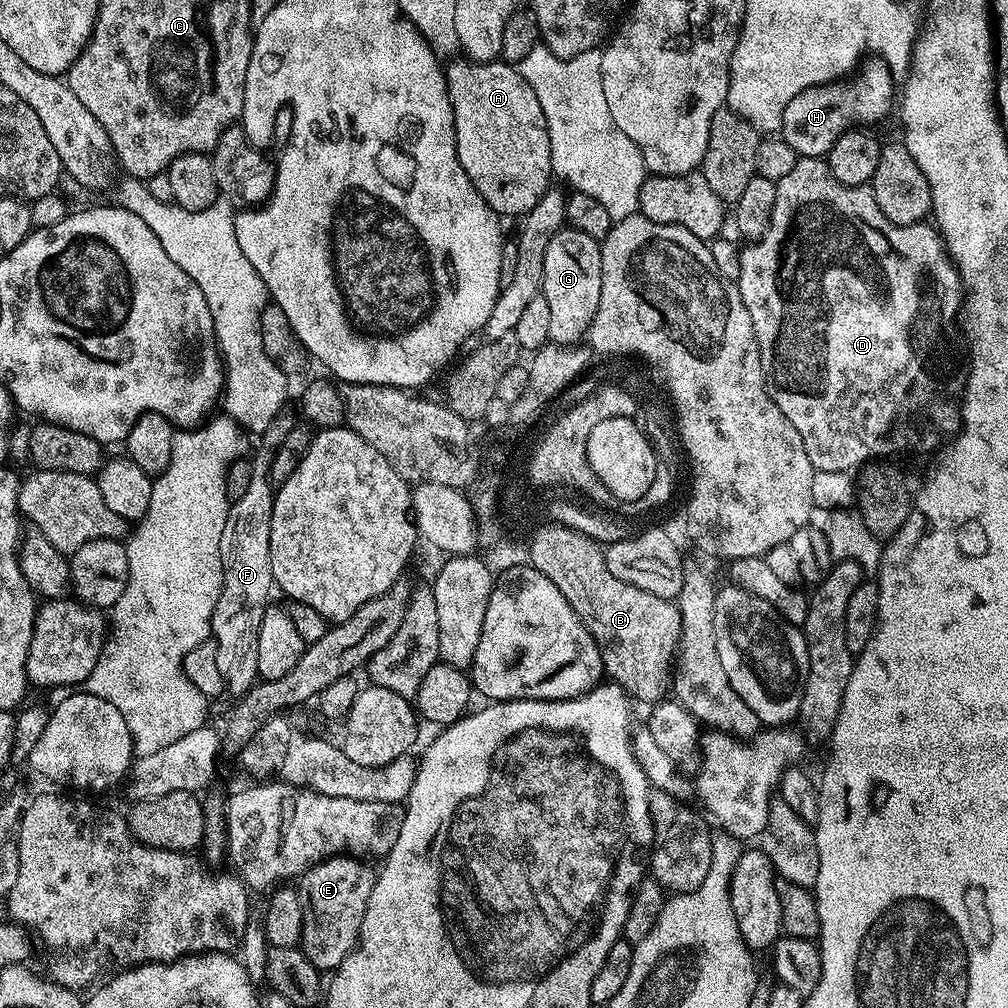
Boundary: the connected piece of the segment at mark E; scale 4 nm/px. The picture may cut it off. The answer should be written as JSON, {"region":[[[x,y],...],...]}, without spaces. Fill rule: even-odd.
{"region":[[[356,854],[328,856],[298,877],[298,891],[304,911],[298,947],[304,957],[314,962],[314,966],[324,974],[335,973],[360,942],[362,922],[366,918],[370,890],[374,890],[376,872],[359,858]]]}

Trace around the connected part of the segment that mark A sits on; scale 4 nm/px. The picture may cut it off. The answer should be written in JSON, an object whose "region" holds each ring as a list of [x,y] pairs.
{"region":[[[456,58],[449,64],[446,81],[454,110],[458,162],[493,213],[523,217],[554,180],[550,138],[538,94],[530,90],[519,67],[499,59],[473,62]]]}

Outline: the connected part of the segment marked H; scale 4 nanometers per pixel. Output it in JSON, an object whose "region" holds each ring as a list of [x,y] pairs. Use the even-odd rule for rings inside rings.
{"region":[[[868,58],[859,65],[858,71],[851,77],[851,80],[853,79],[852,84],[844,84],[848,82],[819,84],[814,89],[799,92],[794,98],[790,98],[788,108],[782,114],[779,135],[787,140],[791,148],[796,149],[797,157],[827,157],[828,148],[834,146],[834,142],[844,133],[846,126],[870,126],[866,124],[874,123],[876,116],[882,115],[884,111],[890,111],[891,108],[893,111],[894,96],[892,100],[892,76],[894,76],[893,71],[886,67],[881,59]]]}

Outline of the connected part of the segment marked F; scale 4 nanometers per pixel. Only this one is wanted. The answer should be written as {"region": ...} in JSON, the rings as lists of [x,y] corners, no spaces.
{"region":[[[255,456],[251,457],[252,461],[252,477],[250,478],[250,486],[246,489],[246,494],[242,494],[242,498],[238,498],[237,500],[231,501],[230,507],[228,509],[228,513],[226,514],[226,526],[222,526],[222,542],[220,543],[220,561],[222,562],[222,590],[218,594],[218,602],[214,606],[214,614],[212,615],[212,635],[211,639],[216,642],[216,658],[218,660],[218,674],[222,674],[222,678],[224,679],[224,687],[230,693],[231,691],[235,695],[234,697],[240,698],[244,695],[244,693],[248,692],[254,684],[257,683],[258,680],[258,630],[262,626],[262,618],[264,617],[264,612],[270,607],[270,601],[268,600],[272,596],[272,592],[274,593],[274,581],[272,579],[272,571],[270,570],[270,518],[272,517],[272,497],[274,495],[274,485],[271,480],[268,478],[268,466],[270,463],[269,457],[265,456]]]}

